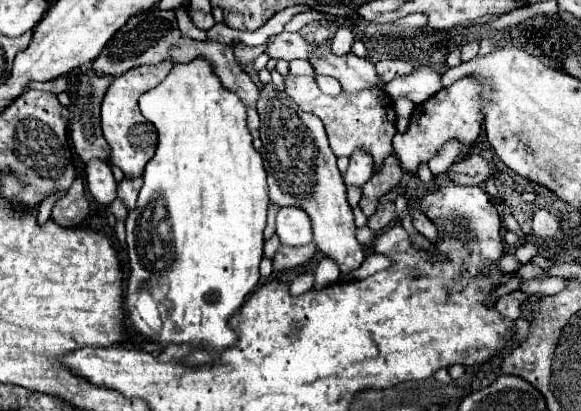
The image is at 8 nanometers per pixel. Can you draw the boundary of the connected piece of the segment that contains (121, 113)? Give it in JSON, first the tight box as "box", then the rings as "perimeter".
{"box":[102,59,174,179],"perimeter":[[[170,59],[158,63],[158,65],[140,65],[134,67],[130,71],[126,71],[124,75],[118,75],[112,79],[108,93],[104,95],[102,101],[102,133],[110,145],[110,157],[108,161],[112,165],[116,165],[118,169],[122,169],[126,179],[134,179],[140,177],[146,163],[154,157],[156,153],[156,143],[158,143],[158,135],[156,129],[150,121],[146,121],[138,109],[138,97],[156,87],[160,81],[164,81],[164,77],[170,73],[170,69],[174,67],[174,63]]]}

